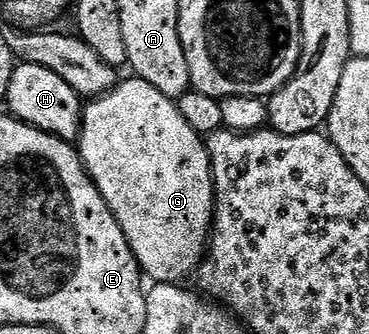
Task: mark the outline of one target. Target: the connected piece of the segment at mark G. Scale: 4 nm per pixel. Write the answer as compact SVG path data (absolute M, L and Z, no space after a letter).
M128 77L125 83L124 80L117 82L116 86L108 94L93 98L83 108L80 120L78 150L80 160L84 162L88 175L94 181L98 193L102 193L110 213L114 213L114 217L118 221L118 225L122 229L122 233L126 237L134 257L140 262L141 272L147 278L149 275L152 281L156 283L179 284L181 281L184 281L180 279L186 278L187 275L189 278L196 268L200 266L200 261L204 258L208 249L208 241L212 233L212 215L216 212L216 194L212 184L212 162L208 156L205 140L194 129L190 129L190 125L186 125L186 117L182 117L179 106L177 106L174 100L162 93L158 93L158 89L154 89L154 85L150 85L146 81L135 77Z

